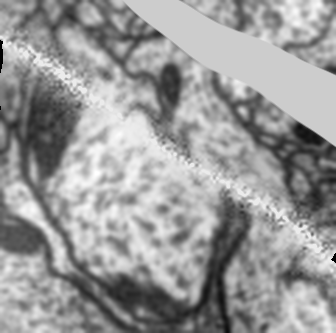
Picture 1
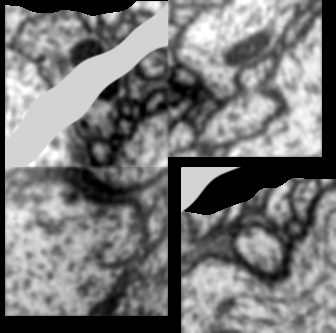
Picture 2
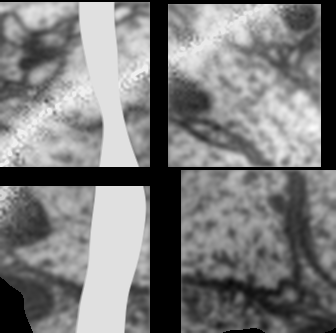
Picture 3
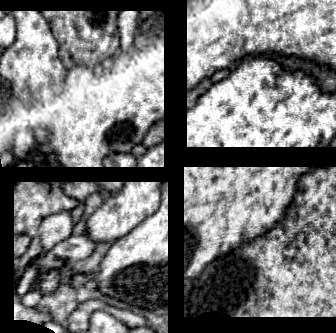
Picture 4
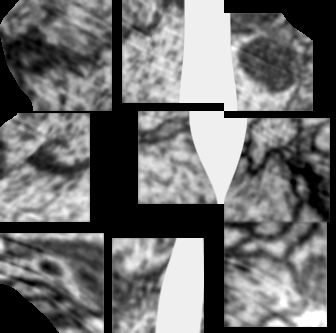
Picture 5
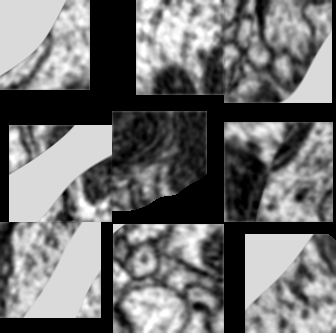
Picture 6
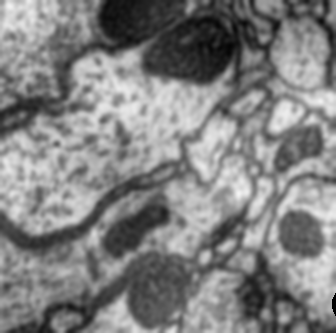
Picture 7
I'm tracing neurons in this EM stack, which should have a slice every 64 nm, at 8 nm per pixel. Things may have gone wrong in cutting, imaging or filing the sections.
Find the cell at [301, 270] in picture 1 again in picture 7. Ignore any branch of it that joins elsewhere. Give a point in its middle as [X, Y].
[61, 320]

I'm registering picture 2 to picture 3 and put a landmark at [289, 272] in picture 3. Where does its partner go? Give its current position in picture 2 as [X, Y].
[146, 210]

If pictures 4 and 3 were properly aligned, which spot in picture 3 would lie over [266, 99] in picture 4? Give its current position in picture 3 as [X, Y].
[269, 203]

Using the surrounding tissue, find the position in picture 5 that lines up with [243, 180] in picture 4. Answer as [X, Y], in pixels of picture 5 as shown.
[157, 56]

